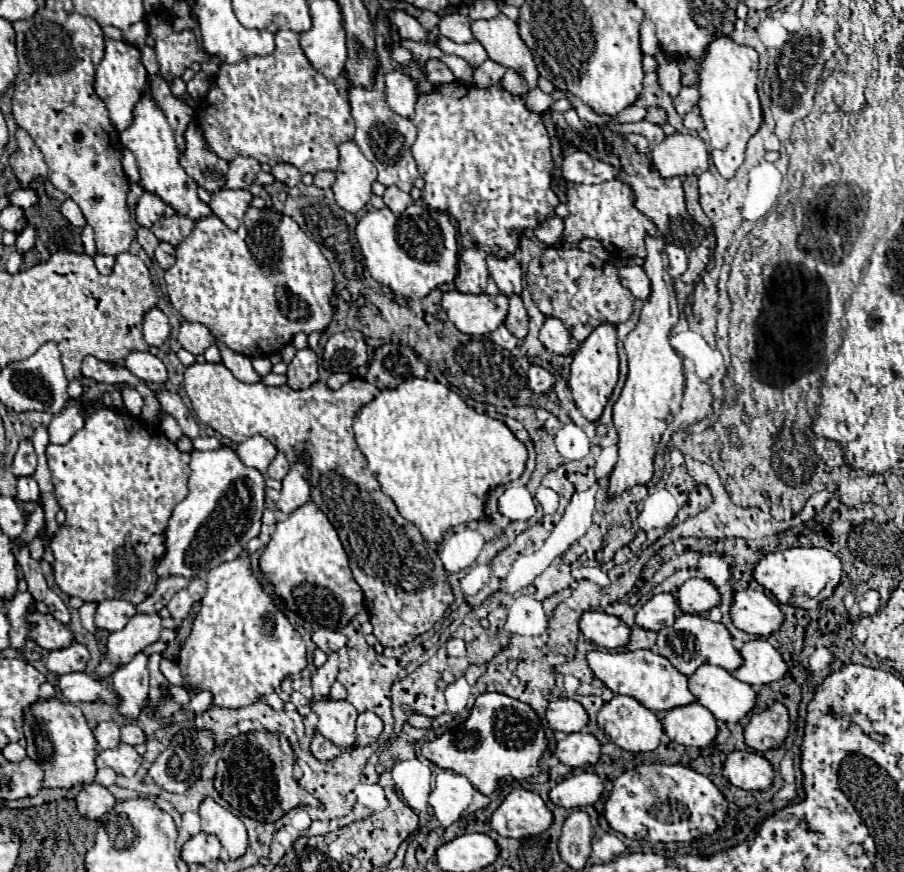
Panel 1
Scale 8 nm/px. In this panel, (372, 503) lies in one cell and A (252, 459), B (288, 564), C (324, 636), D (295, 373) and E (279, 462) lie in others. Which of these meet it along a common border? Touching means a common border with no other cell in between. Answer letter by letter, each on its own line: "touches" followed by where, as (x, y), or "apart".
A: touches (262, 436)
B: touches (343, 547)
C: apart
D: touches (301, 388)
E: touches (286, 457)

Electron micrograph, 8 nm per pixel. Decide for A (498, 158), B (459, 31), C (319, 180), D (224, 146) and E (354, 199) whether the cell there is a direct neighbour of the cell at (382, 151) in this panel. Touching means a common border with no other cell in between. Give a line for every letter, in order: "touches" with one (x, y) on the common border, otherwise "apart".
A: touches (412, 145)
B: apart
C: apart
D: touches (353, 119)
E: touches (367, 158)

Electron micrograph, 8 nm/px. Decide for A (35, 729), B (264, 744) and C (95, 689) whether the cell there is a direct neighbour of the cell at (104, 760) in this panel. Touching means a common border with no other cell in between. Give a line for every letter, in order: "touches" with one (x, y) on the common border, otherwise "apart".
A: touches (95, 759)
B: apart
C: apart

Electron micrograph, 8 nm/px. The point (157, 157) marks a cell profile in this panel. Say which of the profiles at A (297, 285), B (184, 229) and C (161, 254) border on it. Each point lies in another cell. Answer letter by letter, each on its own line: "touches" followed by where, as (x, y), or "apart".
A: touches (204, 217)
B: touches (186, 216)
C: apart

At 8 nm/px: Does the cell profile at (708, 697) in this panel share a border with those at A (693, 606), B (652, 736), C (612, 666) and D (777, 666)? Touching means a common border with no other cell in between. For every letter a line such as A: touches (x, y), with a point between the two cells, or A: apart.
A: apart
B: apart
C: touches (690, 690)
D: touches (744, 681)

